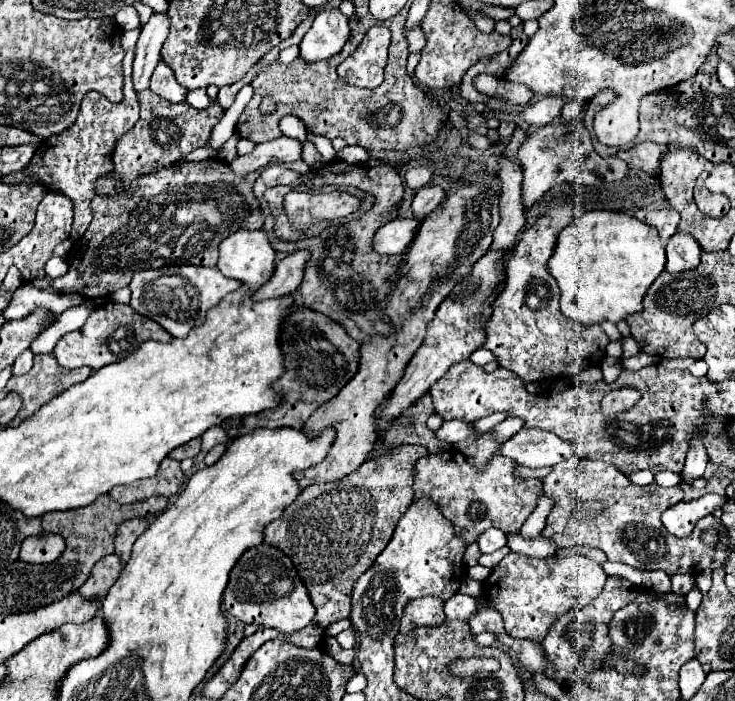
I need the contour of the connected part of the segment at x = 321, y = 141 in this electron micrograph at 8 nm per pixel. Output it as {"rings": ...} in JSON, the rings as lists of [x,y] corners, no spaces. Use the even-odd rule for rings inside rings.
{"rings":[[[307,129],[307,138],[311,137],[312,143],[315,145],[321,156],[326,162],[331,162],[336,156],[332,143],[325,137],[315,135],[311,130]]]}

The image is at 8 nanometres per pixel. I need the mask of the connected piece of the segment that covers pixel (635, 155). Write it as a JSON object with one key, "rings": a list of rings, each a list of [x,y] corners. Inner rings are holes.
{"rings":[[[645,141],[645,143],[639,143],[631,149],[619,151],[617,155],[623,161],[627,161],[631,167],[643,169],[649,175],[657,175],[657,169],[659,169],[659,163],[661,163],[661,147],[657,143]]]}

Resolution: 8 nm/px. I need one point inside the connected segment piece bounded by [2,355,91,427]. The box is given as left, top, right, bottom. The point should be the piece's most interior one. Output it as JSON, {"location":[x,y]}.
{"location":[47,379]}

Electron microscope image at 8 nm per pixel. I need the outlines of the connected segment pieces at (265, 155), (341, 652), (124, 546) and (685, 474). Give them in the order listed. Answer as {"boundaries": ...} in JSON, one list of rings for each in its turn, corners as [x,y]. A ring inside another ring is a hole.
{"boundaries":[[[[279,137],[261,145],[255,145],[255,149],[249,155],[241,155],[229,163],[235,175],[249,175],[259,169],[263,169],[269,163],[287,163],[301,159],[301,143],[291,137]]],[[[327,637],[325,651],[327,651],[327,655],[331,655],[335,661],[339,661],[339,663],[343,663],[343,665],[353,663],[353,659],[355,659],[355,651],[353,651],[353,649],[349,649],[349,651],[343,649],[343,647],[337,643],[335,637]]],[[[135,517],[129,521],[123,521],[117,527],[117,537],[115,537],[115,553],[119,555],[121,563],[125,565],[131,555],[131,547],[137,541],[137,537],[149,527],[149,521],[145,517]]],[[[693,437],[689,445],[691,447],[687,453],[687,461],[681,471],[681,483],[691,483],[695,479],[701,479],[705,473],[705,465],[707,465],[707,451],[701,443],[701,437]]]]}

